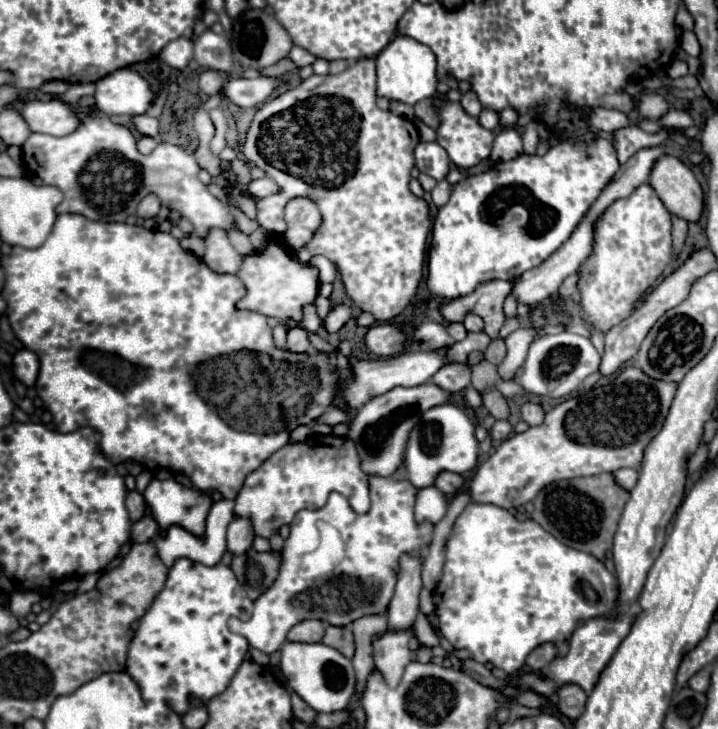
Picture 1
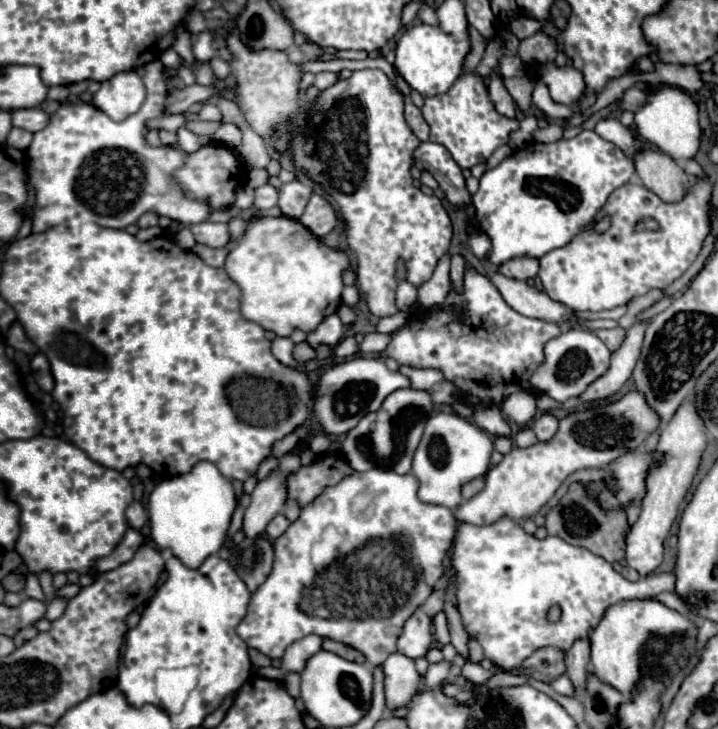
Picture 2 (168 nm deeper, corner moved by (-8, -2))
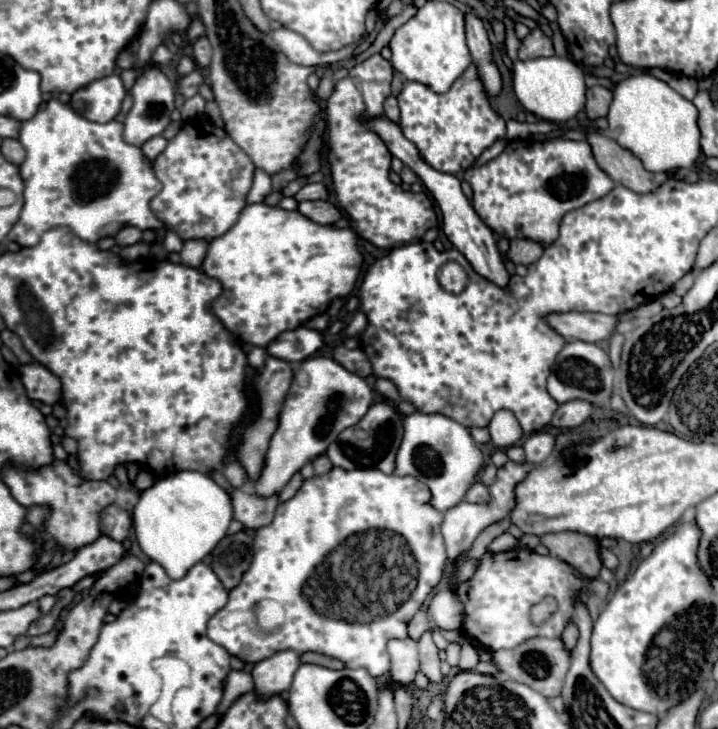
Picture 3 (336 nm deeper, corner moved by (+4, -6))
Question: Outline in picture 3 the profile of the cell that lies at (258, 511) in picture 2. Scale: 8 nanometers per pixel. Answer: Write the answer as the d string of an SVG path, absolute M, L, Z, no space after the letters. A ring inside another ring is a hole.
M314 356L294 366L294 382L282 406L278 428L270 440L260 478L252 482L252 490L260 498L282 492L290 478L310 460L324 454L342 430L354 426L374 402L374 388L360 376L348 372L332 358Z

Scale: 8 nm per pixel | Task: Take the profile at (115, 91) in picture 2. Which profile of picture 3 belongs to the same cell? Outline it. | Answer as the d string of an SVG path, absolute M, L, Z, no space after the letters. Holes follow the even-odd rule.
M118 74L100 78L72 94L70 106L92 122L110 122L118 116L126 96L124 84Z

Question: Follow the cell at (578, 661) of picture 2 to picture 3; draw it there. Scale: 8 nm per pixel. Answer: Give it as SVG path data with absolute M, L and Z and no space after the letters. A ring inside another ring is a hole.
M570 622L570 624L566 626L564 634L562 634L564 648L566 648L566 650L574 650L574 646L576 646L576 640L578 640L578 628L576 628L576 626Z

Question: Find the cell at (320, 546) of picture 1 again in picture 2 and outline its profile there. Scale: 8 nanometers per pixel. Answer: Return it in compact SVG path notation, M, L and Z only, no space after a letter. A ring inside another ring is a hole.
M368 470L368 472L352 472L348 478L342 478L338 484L328 486L328 490L322 490L308 506L302 508L298 520L290 522L288 530L274 540L274 562L272 562L272 574L268 574L264 586L260 586L260 590L252 592L250 602L248 602L248 610L246 616L242 618L242 622L236 626L236 634L250 646L260 650L262 654L266 654L268 658L282 658L284 650L308 636L308 634L316 634L320 638L330 638L336 642L342 642L346 646L356 648L358 652L362 652L366 656L366 662L370 666L382 666L384 660L396 652L396 640L400 636L400 630L404 626L404 622L416 612L418 606L424 604L424 596L430 594L434 590L434 584L440 580L440 576L444 574L444 560L448 558L450 546L454 542L456 536L456 518L452 514L450 508L444 506L432 506L432 504L424 504L418 500L418 478L412 474L396 474L394 470Z

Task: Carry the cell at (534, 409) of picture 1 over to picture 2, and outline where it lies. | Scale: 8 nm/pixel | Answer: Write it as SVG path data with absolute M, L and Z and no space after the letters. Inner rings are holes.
M546 412L546 414L538 416L538 418L534 418L532 430L534 430L538 442L548 442L548 440L554 438L554 434L556 434L556 430L558 430L558 420L556 420L552 414Z

